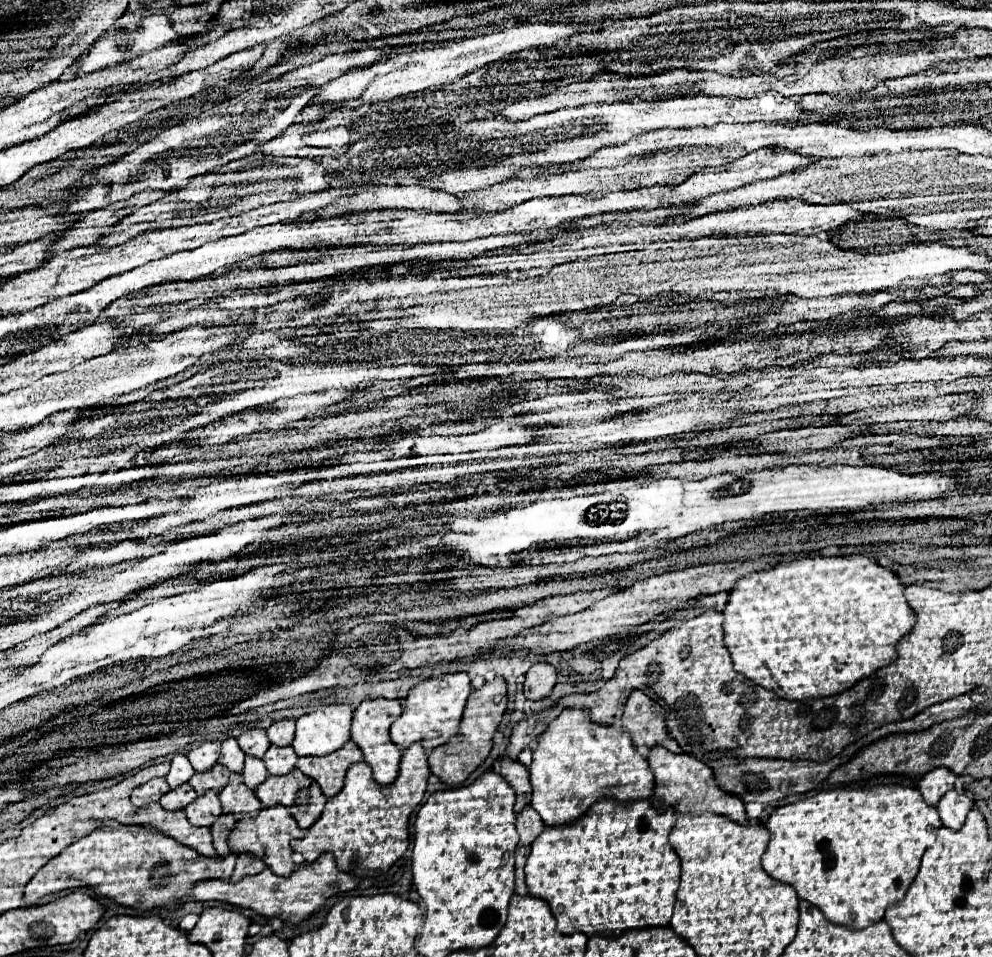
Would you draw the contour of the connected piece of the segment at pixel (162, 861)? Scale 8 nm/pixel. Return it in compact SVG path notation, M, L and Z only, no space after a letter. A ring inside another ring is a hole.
M106 821L94 833L66 847L58 857L54 857L30 879L24 893L24 905L30 907L40 897L60 893L66 889L98 887L100 895L140 911L156 907L180 909L190 897L190 889L194 887L194 883L208 879L230 879L234 863L236 863L234 853L230 853L224 859L222 857L210 859L198 855L194 849L188 849L162 833L144 827L140 829L134 825L122 825L118 821ZM96 869L104 873L102 883L98 875L90 875Z

